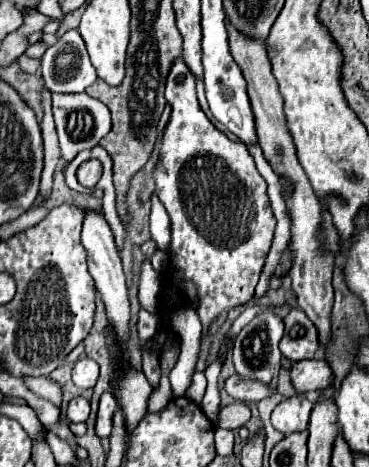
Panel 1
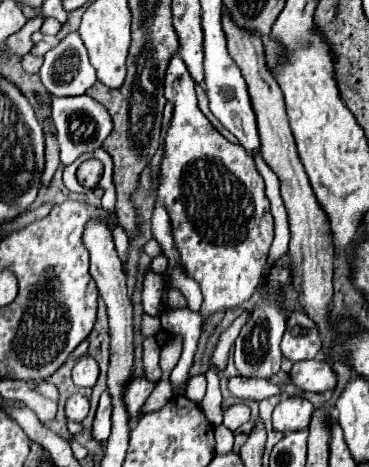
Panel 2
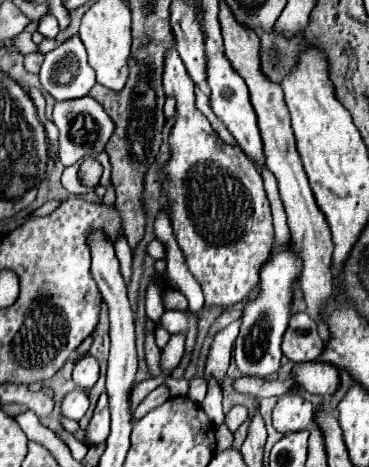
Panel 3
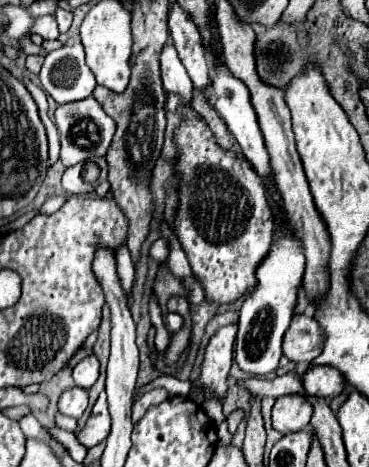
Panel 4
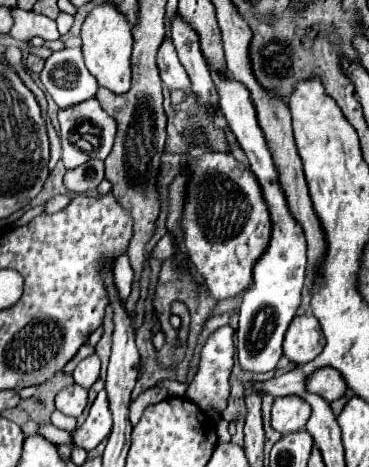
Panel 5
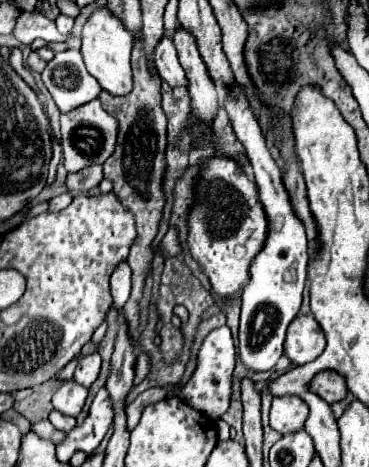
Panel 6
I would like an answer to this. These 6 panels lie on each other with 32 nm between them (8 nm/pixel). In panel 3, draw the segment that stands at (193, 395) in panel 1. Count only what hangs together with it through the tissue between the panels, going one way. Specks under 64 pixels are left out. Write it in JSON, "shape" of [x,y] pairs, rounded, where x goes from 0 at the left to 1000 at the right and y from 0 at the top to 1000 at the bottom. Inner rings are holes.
{"shape":[[[528,807],[515,814],[507,848],[534,865],[542,865],[561,839],[561,820],[547,807]]]}

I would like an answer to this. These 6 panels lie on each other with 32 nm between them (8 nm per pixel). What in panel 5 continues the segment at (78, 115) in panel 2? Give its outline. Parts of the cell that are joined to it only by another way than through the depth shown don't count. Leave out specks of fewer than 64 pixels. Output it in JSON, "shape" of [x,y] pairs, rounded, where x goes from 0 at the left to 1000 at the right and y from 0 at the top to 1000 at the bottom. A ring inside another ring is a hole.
{"shape":[[[260,210],[228,214],[228,223],[201,223],[195,231],[157,236],[157,261],[168,300],[168,347],[179,360],[228,355],[244,343],[282,343],[298,330],[314,287],[314,261],[276,236]]]}

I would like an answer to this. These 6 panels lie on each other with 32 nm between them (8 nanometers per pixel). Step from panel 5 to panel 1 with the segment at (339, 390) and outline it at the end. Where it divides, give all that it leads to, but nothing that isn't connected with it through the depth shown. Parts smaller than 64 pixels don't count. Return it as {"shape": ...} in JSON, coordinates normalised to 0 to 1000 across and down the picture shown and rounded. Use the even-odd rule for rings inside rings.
{"shape":[[[813,771],[797,775],[786,788],[791,827],[808,844],[824,844],[835,835],[873,835],[900,822],[900,792],[883,771]]]}

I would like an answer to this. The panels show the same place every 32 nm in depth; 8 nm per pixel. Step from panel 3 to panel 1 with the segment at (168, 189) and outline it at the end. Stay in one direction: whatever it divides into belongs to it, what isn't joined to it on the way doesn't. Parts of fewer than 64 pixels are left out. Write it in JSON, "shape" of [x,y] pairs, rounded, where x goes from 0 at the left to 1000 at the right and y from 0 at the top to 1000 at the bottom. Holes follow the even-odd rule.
{"shape":[[[488,124],[455,158],[450,218],[466,227],[466,244],[439,287],[417,390],[466,475],[466,514],[428,672],[455,681],[509,655],[488,608],[520,604],[537,621],[531,668],[547,690],[547,724],[558,724],[564,702],[602,668],[683,642],[737,527],[748,467],[721,415],[721,385],[694,364],[688,338],[661,308],[629,304],[558,253],[531,210],[531,167]]]}

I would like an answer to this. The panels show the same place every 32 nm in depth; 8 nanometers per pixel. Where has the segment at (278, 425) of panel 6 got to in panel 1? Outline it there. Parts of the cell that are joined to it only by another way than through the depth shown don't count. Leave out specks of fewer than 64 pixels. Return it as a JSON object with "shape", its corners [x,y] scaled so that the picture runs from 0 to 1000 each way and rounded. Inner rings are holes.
{"shape":[[[829,848],[775,852],[737,878],[737,912],[764,929],[829,921],[846,869],[851,865]]]}

